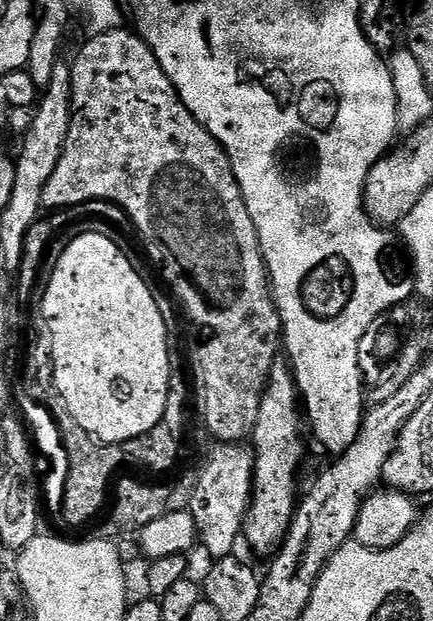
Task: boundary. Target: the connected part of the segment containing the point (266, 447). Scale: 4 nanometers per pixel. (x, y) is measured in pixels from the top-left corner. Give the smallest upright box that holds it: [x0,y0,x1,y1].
[243,362,305,553]

